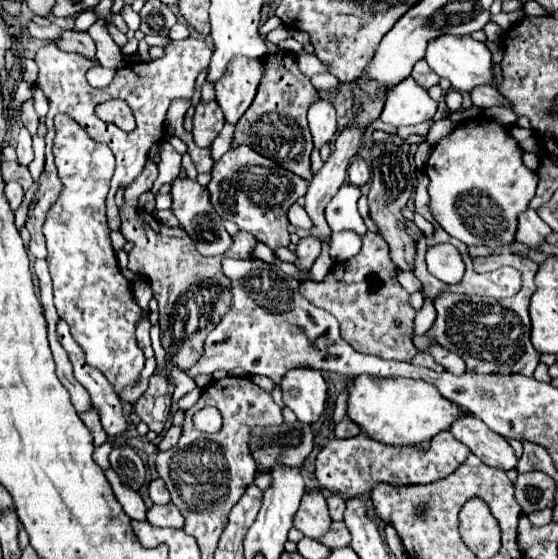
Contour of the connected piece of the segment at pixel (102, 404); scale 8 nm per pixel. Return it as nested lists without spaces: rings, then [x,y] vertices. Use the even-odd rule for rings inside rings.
[[[59,319],[59,323],[57,323],[57,335],[59,335],[63,349],[69,353],[69,359],[71,359],[73,371],[75,371],[75,379],[91,395],[91,403],[101,417],[101,425],[103,425],[105,433],[109,437],[123,435],[127,431],[127,419],[121,413],[119,395],[115,395],[113,387],[109,385],[109,381],[103,377],[101,371],[87,365],[83,349],[75,343],[75,339],[69,333],[69,325],[63,319]]]

